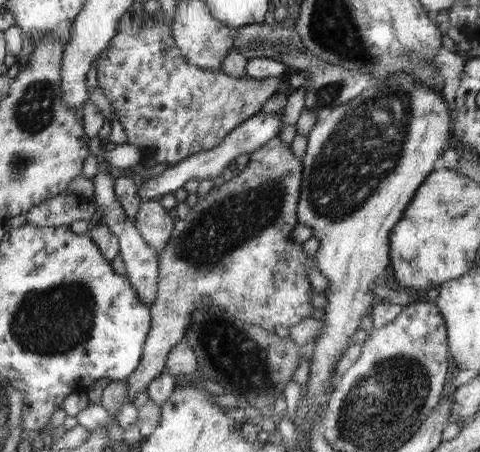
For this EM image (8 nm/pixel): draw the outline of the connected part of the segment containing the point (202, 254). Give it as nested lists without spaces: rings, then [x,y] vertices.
[[[274,137],[267,141],[262,147],[249,153],[249,162],[242,171],[236,171],[233,178],[228,182],[219,180],[217,185],[209,191],[207,195],[202,198],[193,198],[191,200],[191,207],[189,213],[184,219],[177,219],[176,226],[173,229],[172,238],[169,244],[161,250],[159,257],[159,275],[158,275],[158,296],[154,300],[154,306],[151,309],[152,313],[152,327],[149,331],[148,340],[145,342],[144,358],[141,360],[140,367],[132,375],[128,376],[128,401],[126,403],[134,403],[137,391],[148,387],[148,384],[153,383],[162,372],[168,371],[168,358],[171,351],[176,348],[179,343],[185,340],[186,332],[189,329],[190,321],[193,321],[194,309],[204,309],[204,307],[218,307],[220,311],[224,311],[226,315],[234,315],[240,321],[244,321],[246,325],[256,325],[262,327],[270,333],[274,332],[274,327],[290,327],[300,323],[302,319],[306,319],[312,315],[314,305],[310,302],[310,292],[313,291],[310,285],[308,273],[312,268],[316,268],[317,261],[308,257],[304,253],[303,243],[295,241],[292,238],[292,231],[298,225],[297,206],[300,204],[302,180],[304,179],[304,165],[302,161],[296,157],[291,150],[291,144],[286,144],[280,137]]]

